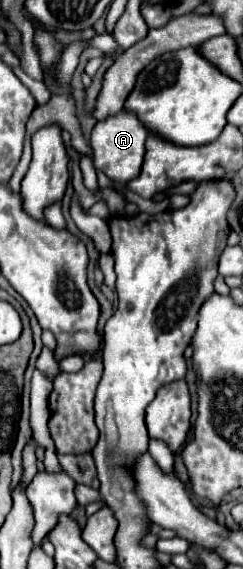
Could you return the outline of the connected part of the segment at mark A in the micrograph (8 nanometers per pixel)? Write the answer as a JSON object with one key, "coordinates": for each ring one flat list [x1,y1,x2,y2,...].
{"coordinates":[[125,110,103,122,97,122,93,128,93,134,91,134,95,168,101,170,103,174,107,174,115,182,121,182,121,184,131,182,133,178,137,178,141,174,147,136,149,134,147,134,145,126,133,114,127,114]]}

